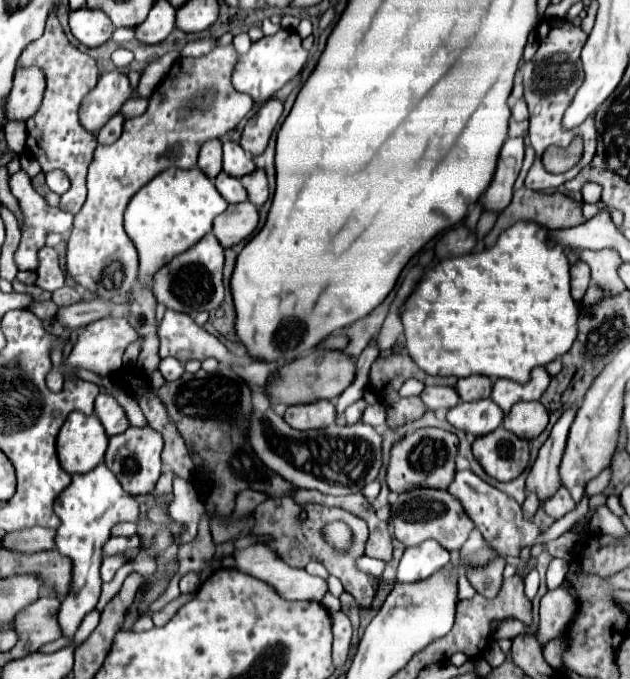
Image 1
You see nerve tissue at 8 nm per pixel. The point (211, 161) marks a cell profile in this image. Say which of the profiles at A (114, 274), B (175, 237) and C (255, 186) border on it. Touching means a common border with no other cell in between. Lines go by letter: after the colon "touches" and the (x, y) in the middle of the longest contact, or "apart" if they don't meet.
A: touches (202, 145)
B: touches (204, 173)
C: apart

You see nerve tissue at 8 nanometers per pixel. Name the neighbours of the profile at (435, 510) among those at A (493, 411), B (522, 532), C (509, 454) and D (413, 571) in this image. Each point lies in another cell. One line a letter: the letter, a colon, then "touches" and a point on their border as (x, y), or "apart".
A: apart
B: touches (462, 507)
C: apart
D: touches (434, 540)

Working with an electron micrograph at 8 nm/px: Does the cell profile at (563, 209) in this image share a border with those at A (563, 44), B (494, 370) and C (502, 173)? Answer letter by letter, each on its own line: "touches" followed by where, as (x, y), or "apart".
A: touches (538, 190)
B: touches (515, 224)
C: touches (510, 202)

